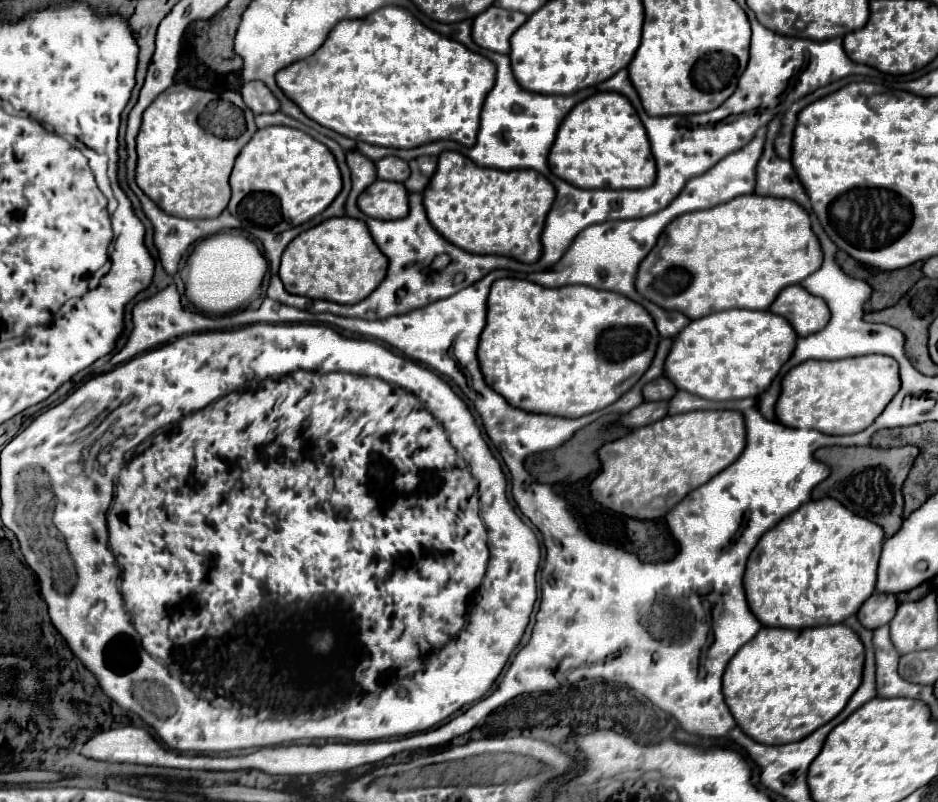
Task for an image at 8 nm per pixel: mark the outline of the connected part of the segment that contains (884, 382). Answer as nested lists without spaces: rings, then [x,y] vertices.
[[[863,355],[839,361],[805,361],[793,367],[781,381],[781,395],[775,405],[777,421],[793,429],[813,429],[829,435],[851,435],[867,429],[899,391],[899,365],[887,355]]]

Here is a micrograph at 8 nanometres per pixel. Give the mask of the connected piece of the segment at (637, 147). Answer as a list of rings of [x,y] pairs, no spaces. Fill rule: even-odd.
[[[597,93],[577,103],[563,119],[547,163],[553,175],[581,189],[643,189],[655,183],[657,171],[637,111],[617,93]]]

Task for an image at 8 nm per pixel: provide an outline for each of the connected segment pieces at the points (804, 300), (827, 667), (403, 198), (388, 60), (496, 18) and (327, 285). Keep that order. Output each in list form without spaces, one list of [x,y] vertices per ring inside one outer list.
[[[801,285],[785,287],[771,303],[769,311],[785,317],[799,337],[821,331],[829,321],[829,307],[825,301],[807,293]]]
[[[823,625],[809,629],[761,627],[759,633],[745,643],[729,661],[723,673],[723,697],[737,725],[763,745],[785,745],[811,735],[847,705],[861,685],[865,649],[861,639],[847,625]]]
[[[381,181],[371,183],[357,201],[359,209],[373,219],[401,219],[409,213],[407,189],[403,183]]]
[[[389,5],[389,7],[383,7],[383,9],[371,13],[369,17],[363,17],[363,19],[339,21],[331,29],[331,33],[325,39],[325,43],[313,55],[301,59],[297,63],[291,63],[289,67],[285,67],[285,69],[281,69],[277,73],[277,85],[293,103],[297,103],[297,107],[309,119],[317,121],[319,125],[323,125],[327,129],[333,129],[333,131],[345,135],[345,137],[351,137],[351,139],[359,139],[359,141],[365,141],[365,143],[371,143],[371,145],[395,147],[395,149],[413,149],[413,147],[419,147],[419,145],[425,145],[425,143],[431,143],[431,141],[441,141],[441,139],[449,139],[449,141],[457,141],[457,143],[461,143],[465,147],[473,147],[473,143],[477,139],[477,131],[479,131],[479,113],[483,109],[483,101],[485,101],[487,93],[495,85],[495,75],[497,75],[495,63],[489,61],[487,57],[483,57],[479,53],[473,53],[467,47],[463,47],[461,43],[451,41],[451,39],[431,31],[429,27],[419,23],[407,9]]]
[[[493,5],[473,19],[471,37],[483,49],[509,53],[511,49],[509,39],[525,21],[527,21],[527,15]]]
[[[331,217],[299,233],[281,255],[279,277],[293,295],[355,305],[385,279],[387,257],[375,247],[367,225],[353,217]]]

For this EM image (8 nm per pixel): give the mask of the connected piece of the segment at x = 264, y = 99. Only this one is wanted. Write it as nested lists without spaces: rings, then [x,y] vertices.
[[[251,81],[251,83],[245,83],[241,87],[241,97],[245,101],[245,105],[255,113],[255,115],[261,115],[261,113],[275,113],[279,109],[279,103],[277,99],[273,97],[273,93],[265,87],[265,83],[261,81]]]

